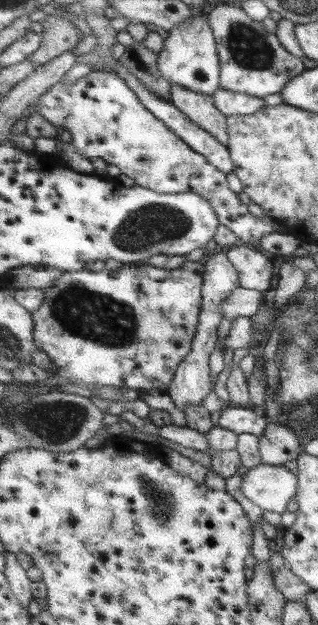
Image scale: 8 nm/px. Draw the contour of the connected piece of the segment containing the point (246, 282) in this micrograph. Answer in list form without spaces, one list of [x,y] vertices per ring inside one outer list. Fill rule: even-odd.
[[[241,247],[228,248],[227,252],[232,263],[238,268],[241,275],[241,285],[246,289],[268,291],[270,281],[274,281],[274,263],[256,248]]]

